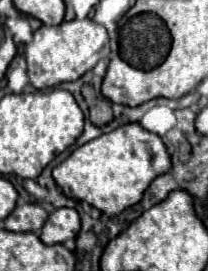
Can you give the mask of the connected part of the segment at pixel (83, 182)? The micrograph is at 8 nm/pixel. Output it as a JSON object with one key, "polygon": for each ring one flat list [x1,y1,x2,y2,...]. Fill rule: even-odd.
{"polygon":[[129,123,77,147,61,165,53,169,53,179,67,197,85,201,101,213,113,217,141,201,149,183,171,169,171,157,159,135]]}

